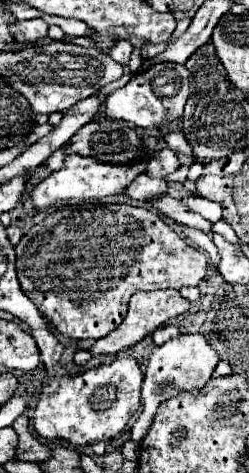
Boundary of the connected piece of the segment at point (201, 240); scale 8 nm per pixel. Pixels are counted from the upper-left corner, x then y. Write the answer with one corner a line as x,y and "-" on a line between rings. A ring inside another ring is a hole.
180,225
180,229
182,229
182,233
186,235
188,243
192,243
194,247
200,247
202,251
206,251
206,253
210,255
212,263
216,265
216,261
218,261
218,253
216,253
216,245
214,245
214,241
212,241
212,235
210,235
210,233
196,231
196,229
186,227
186,225

